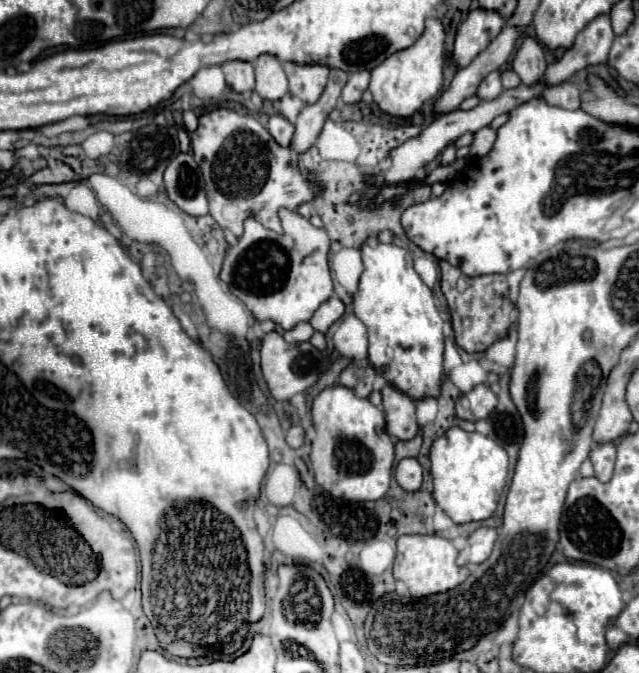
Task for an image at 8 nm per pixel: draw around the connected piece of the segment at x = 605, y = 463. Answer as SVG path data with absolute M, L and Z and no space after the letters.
M605 442L605 444L597 444L591 454L589 454L593 466L595 466L595 476L599 480L609 480L611 472L613 472L613 464L615 464L615 444L613 442Z

